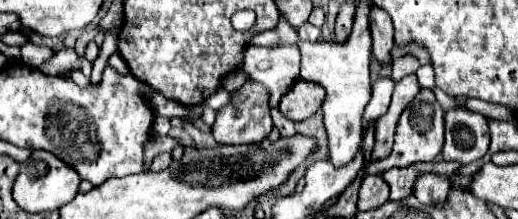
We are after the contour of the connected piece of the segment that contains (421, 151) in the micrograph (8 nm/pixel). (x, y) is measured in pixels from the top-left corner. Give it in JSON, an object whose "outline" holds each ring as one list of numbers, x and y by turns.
{"outline":[[421,89,419,95,405,107,405,111,399,117,397,123,397,133,395,133,395,145,393,151,387,159,383,161,375,161,369,163,367,169,363,169,363,175,371,175,371,173,383,173,391,167,407,167,411,163,417,161,435,161,439,157,439,151,443,147,443,135,445,135,445,119,443,119,445,111,441,109,441,105,435,99,435,93,431,89]]}

